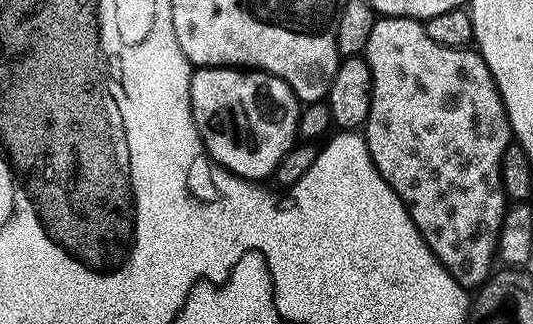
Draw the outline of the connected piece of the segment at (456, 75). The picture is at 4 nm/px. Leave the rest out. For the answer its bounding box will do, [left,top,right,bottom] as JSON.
[363,19,511,291]

